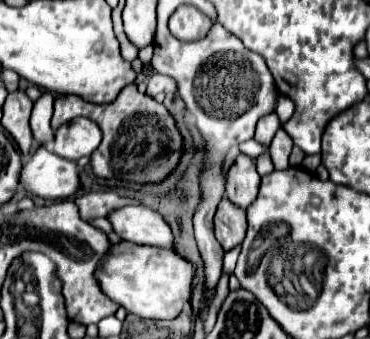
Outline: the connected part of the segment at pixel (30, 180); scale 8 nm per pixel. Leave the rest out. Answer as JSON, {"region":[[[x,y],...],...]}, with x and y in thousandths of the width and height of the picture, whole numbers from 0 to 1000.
{"region":[[[119,431],[65,478],[54,543],[92,578],[124,590],[173,590],[216,560],[205,484],[130,448]]]}

